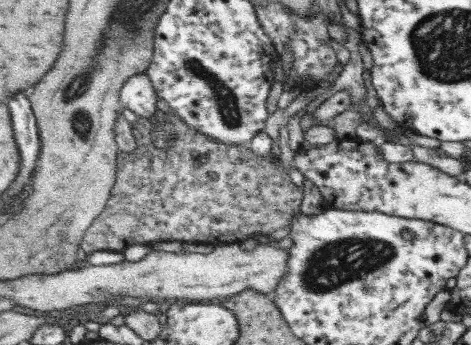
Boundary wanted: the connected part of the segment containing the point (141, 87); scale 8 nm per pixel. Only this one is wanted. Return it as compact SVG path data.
M140 73L123 88L123 103L137 116L153 119L159 111L159 94L148 73Z

